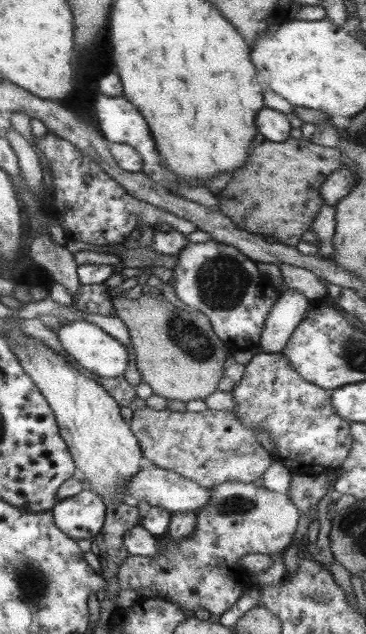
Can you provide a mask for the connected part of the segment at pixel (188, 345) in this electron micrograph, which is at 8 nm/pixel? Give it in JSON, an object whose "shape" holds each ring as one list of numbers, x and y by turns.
{"shape":[[135,292,129,296,113,297,113,310,117,318,125,324,129,333,130,345,135,355,135,367,140,375,140,380,148,384,152,394,164,399,180,400,187,402,209,396,217,390,217,383,223,376,223,369,228,359,228,350,224,343,213,332,209,319,199,311,179,309,163,297,157,299,150,295]]}

